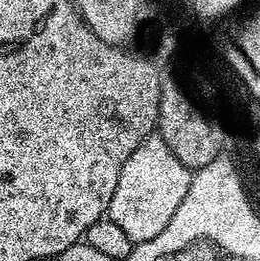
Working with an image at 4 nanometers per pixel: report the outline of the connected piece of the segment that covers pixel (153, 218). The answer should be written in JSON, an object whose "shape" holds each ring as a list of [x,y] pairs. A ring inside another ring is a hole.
{"shape":[[[151,133],[131,156],[127,156],[127,164],[123,164],[119,172],[119,184],[115,184],[115,196],[111,196],[107,217],[115,220],[134,244],[151,240],[171,224],[175,208],[179,208],[183,196],[187,196],[190,177],[190,170],[179,164],[175,152],[167,148],[160,133]]]}

